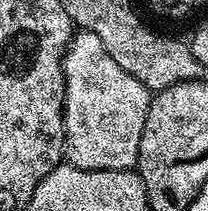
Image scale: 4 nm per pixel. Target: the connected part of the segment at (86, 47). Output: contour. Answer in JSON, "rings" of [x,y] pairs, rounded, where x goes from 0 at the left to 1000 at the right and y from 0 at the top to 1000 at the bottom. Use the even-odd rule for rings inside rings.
{"rings":[[[370,152],[308,251],[308,763],[380,801],[654,801],[721,431],[587,336],[471,166]]]}

